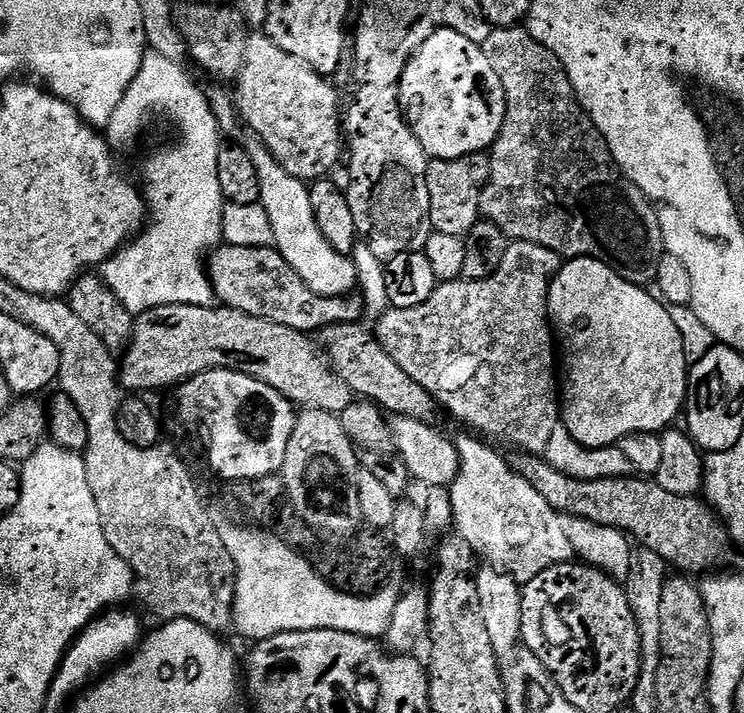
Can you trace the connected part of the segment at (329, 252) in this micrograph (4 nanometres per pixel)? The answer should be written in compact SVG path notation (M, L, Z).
M249 135L248 141L243 141L242 146L254 161L258 170L260 183L260 203L263 204L266 214L273 227L274 246L294 266L294 274L314 290L319 296L347 296L357 287L356 267L347 256L338 254L330 242L318 230L318 222L314 218L314 206L310 206L309 185L305 181L294 178L294 174L286 174L282 166L270 154L267 146L257 136Z

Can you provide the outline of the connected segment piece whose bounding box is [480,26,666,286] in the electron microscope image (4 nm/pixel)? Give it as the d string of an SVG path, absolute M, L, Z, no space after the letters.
M520 26L493 27L482 47L486 58L490 58L490 66L494 66L494 74L498 74L498 78L502 78L502 90L506 90L506 118L502 122L502 130L498 134L498 138L492 143L490 149L492 165L490 166L490 178L484 184L484 189L480 195L481 217L494 221L508 235L509 241L528 240L532 244L546 246L546 250L554 250L561 258L588 256L591 260L601 260L604 264L611 266L623 280L641 286L651 285L656 278L658 262L666 254L659 211L648 199L646 193L638 186L631 184L627 176L614 162L606 138L602 138L598 126L594 126L592 117L578 102L576 92L572 89L572 83L562 66L562 62L550 49L542 46L542 42L538 42Z

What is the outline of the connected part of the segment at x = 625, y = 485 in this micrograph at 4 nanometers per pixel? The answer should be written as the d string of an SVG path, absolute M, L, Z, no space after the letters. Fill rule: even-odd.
M516 454L510 463L515 472L522 474L522 478L526 478L526 482L530 482L530 486L534 486L550 506L554 506L556 512L568 518L578 516L619 528L633 541L654 550L681 573L693 574L712 568L728 552L728 530L711 507L696 496L670 494L670 490L662 490L655 479L633 474L583 480L560 472L540 454Z

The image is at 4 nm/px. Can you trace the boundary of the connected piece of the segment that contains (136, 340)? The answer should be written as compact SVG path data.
M167 304L151 308L149 312L139 313L135 317L136 325L132 331L132 341L122 353L118 364L118 379L121 389L132 394L147 393L147 388L156 388L159 384L179 385L189 376L197 376L211 368L228 368L254 376L266 382L272 389L278 390L293 405L340 413L353 399L353 392L340 381L333 372L331 364L319 348L311 341L307 333L282 326L270 319L258 318L245 311L234 310L228 305L215 305L211 308L193 304Z

